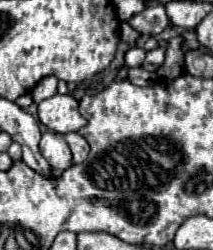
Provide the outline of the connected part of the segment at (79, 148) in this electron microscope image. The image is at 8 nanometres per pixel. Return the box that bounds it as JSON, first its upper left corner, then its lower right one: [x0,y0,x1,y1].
[64,132,90,164]

